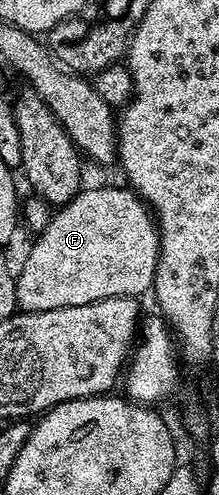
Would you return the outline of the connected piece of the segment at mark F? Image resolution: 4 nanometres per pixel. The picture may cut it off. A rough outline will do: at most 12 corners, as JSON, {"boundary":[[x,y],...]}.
{"boundary":[[81,189],[16,274],[21,311],[151,291],[144,199]]}

